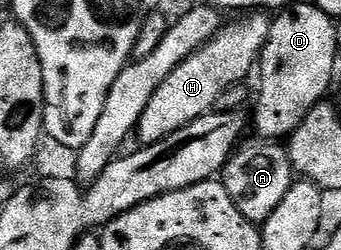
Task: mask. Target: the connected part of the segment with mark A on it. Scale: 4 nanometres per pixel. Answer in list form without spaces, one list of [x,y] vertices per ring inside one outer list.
[[[254,138],[251,144],[243,143],[231,156],[220,173],[220,183],[228,190],[228,198],[236,202],[236,210],[244,214],[254,224],[262,225],[280,206],[280,198],[288,194],[296,173],[290,166],[290,153],[287,145],[273,140]]]

